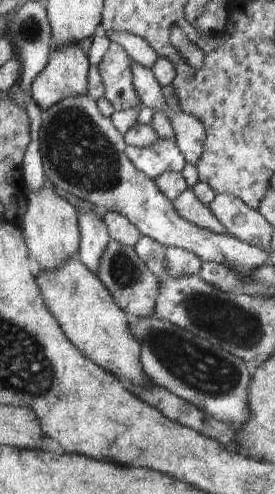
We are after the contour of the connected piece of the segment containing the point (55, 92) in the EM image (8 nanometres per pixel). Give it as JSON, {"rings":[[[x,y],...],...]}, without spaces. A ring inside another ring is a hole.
{"rings":[[[67,43],[63,49],[51,51],[45,69],[31,83],[31,97],[33,97],[33,101],[41,107],[41,111],[47,111],[53,105],[57,105],[61,99],[87,96],[89,67],[91,65],[88,57],[83,53],[79,43]]]}

